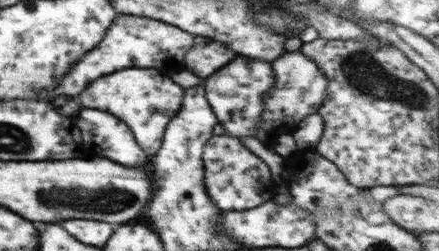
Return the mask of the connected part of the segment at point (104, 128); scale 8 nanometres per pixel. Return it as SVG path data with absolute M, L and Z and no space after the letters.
M83 108L74 119L77 119L76 126L81 129L85 147L93 149L95 153L93 156L110 159L125 167L149 166L150 157L141 149L130 127L118 116L107 111L99 111L99 109Z

